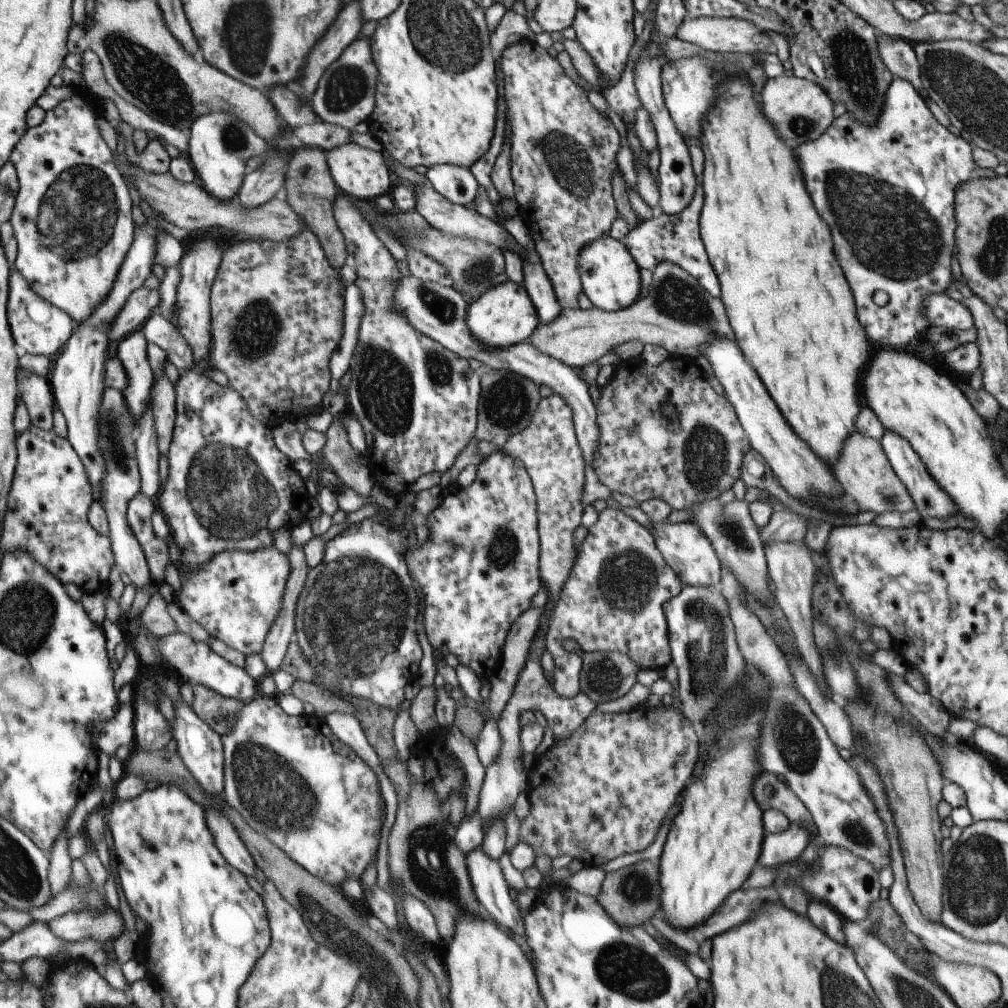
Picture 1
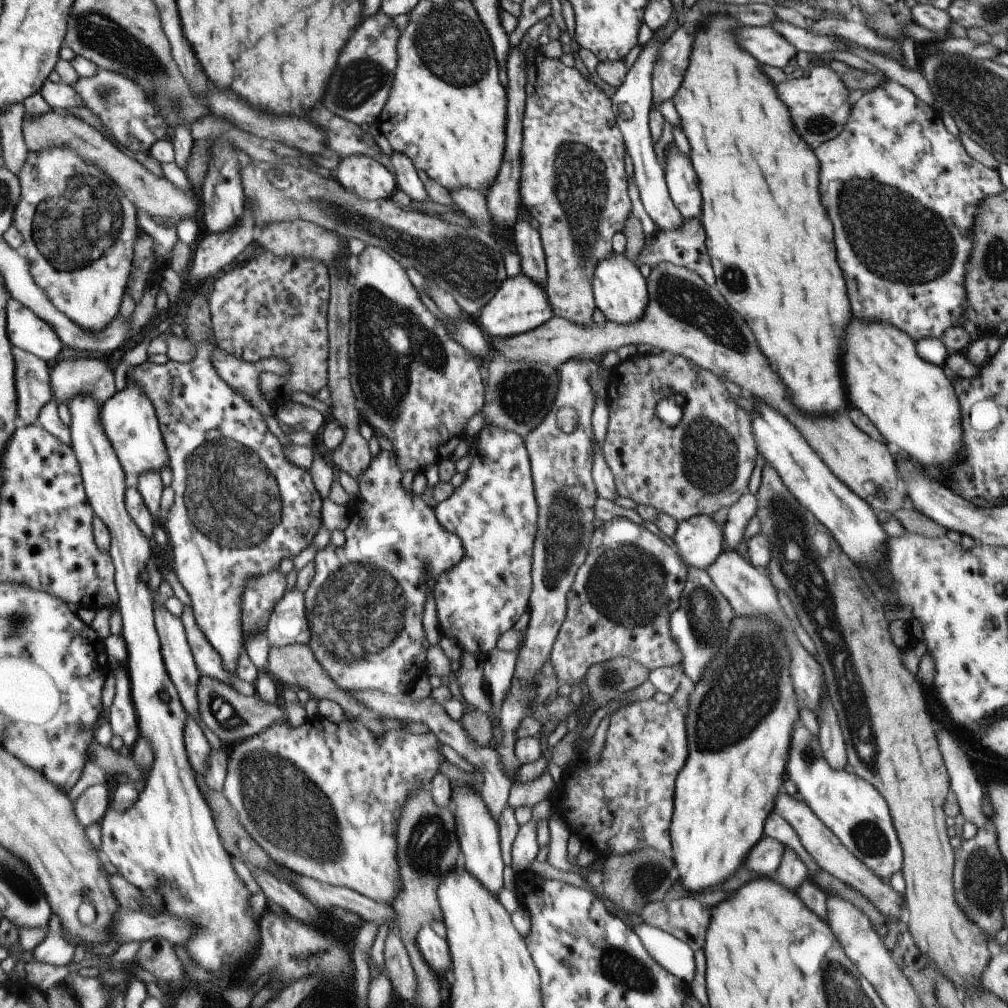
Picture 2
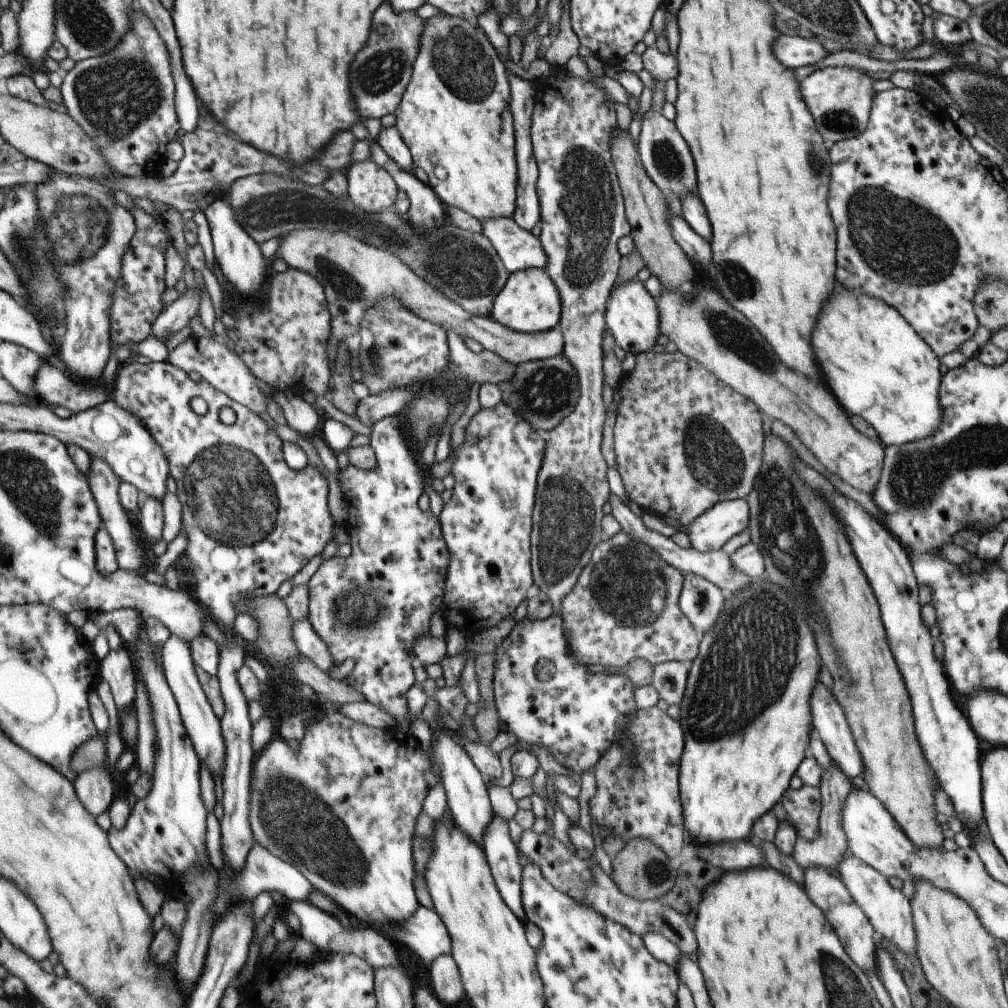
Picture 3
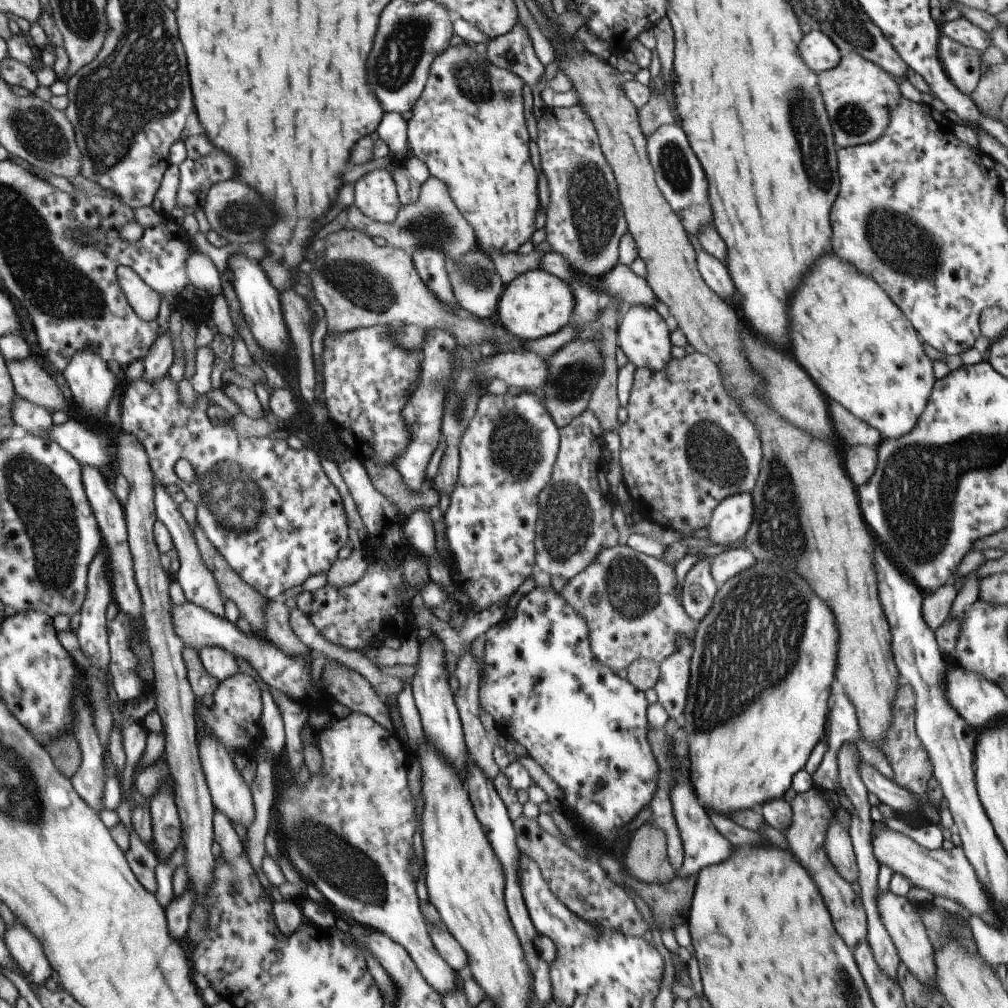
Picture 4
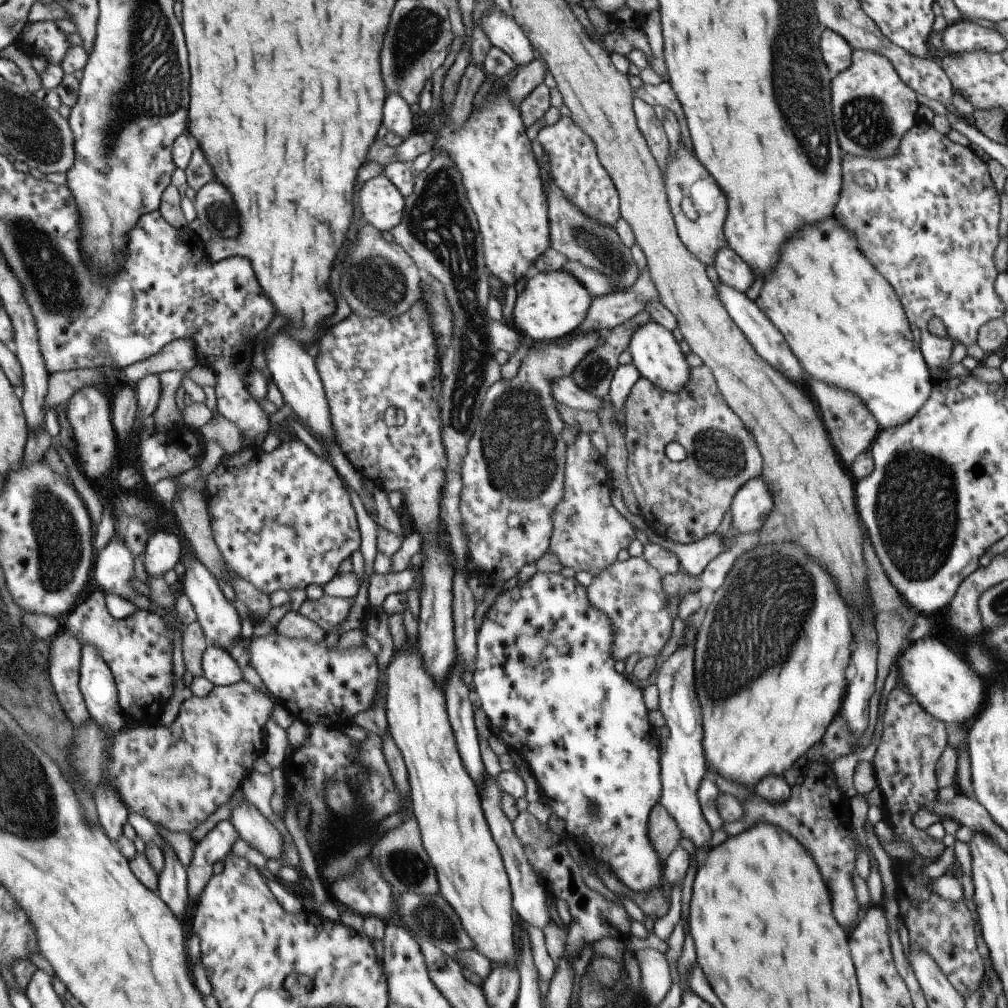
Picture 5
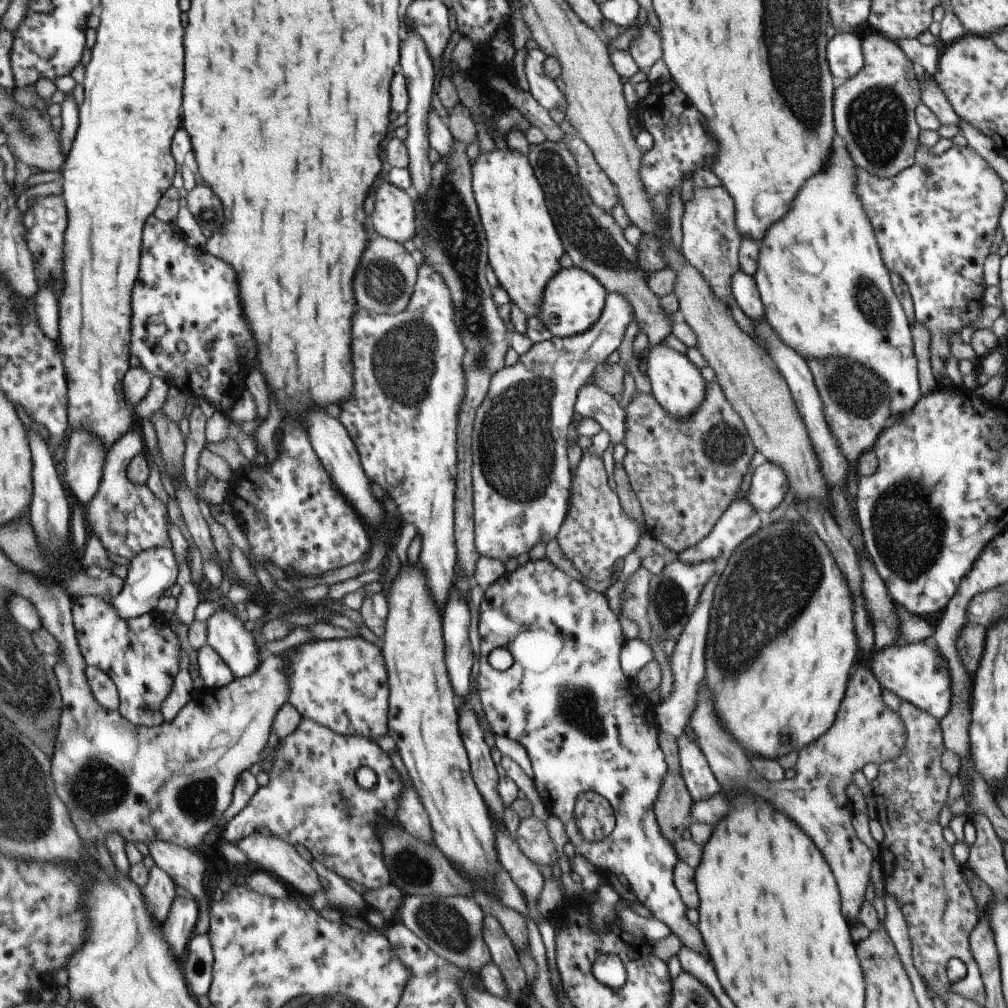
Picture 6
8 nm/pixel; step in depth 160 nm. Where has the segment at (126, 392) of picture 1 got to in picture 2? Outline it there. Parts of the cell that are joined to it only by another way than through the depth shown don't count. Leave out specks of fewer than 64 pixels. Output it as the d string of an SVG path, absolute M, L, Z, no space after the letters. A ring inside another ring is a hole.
M133 380L125 382L123 390L114 393L99 408L99 424L119 460L124 474L143 474L143 472L160 472L163 466L169 465L169 458L162 442L155 417L155 410L149 398L139 390Z

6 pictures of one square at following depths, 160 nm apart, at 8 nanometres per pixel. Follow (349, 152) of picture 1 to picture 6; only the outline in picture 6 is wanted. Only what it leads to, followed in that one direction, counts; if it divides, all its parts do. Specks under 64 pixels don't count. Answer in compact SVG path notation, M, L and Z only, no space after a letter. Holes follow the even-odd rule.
M386 181L382 182L375 189L373 204L371 224L376 235L398 244L411 239L415 234L414 202L403 190Z

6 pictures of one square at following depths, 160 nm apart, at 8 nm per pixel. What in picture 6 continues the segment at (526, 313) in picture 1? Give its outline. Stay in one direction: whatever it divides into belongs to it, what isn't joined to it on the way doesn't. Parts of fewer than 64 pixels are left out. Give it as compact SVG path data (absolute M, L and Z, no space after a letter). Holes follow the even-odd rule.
M563 268L548 280L539 307L538 318L553 337L570 337L585 332L600 317L606 290L588 272L579 268Z

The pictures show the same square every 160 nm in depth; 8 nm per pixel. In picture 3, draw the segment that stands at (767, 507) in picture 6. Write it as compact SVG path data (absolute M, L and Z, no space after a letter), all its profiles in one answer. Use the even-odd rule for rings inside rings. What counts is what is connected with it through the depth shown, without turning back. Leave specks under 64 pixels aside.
M745 499L715 503L687 526L691 549L700 553L719 551L731 536L748 526L748 504Z

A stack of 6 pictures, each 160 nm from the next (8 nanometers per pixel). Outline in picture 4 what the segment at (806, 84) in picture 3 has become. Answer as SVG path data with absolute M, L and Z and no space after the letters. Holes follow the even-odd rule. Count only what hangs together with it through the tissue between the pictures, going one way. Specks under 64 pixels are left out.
M854 52L842 55L835 68L818 73L817 80L824 109L830 120L833 140L839 149L872 143L877 140L888 127L892 110L897 106L901 96L898 85L888 72Z

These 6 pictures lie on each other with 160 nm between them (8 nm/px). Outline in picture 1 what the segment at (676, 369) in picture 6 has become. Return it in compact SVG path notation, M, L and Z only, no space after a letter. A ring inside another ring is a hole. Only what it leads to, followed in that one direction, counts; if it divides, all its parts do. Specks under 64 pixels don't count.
M608 235L599 236L579 248L575 266L580 276L582 292L593 307L604 311L620 311L631 306L640 296L639 269L622 241Z

